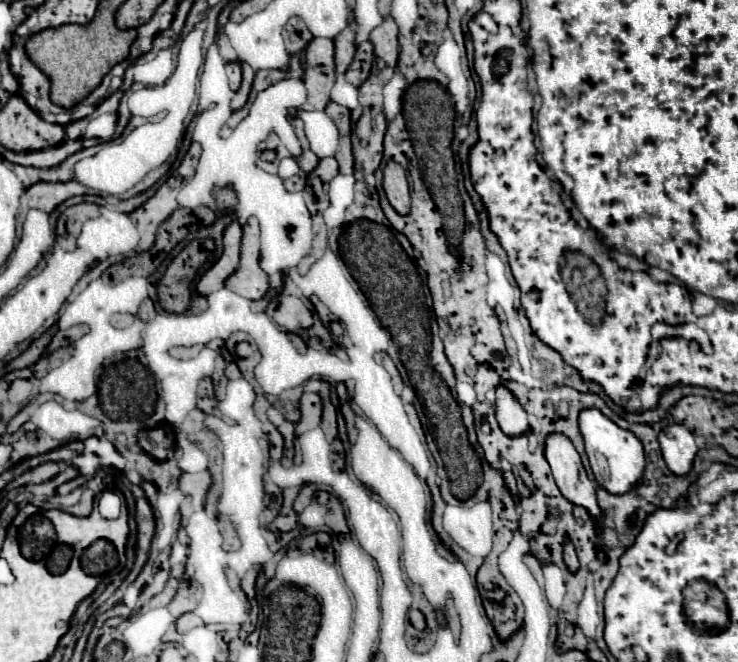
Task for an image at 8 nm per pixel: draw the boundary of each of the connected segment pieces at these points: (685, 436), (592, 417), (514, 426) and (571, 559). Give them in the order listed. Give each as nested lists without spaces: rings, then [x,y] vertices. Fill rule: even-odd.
[[[680,424],[674,426],[666,426],[660,436],[660,448],[662,448],[662,456],[664,462],[668,466],[668,470],[674,476],[686,476],[694,464],[694,458],[698,454],[698,446],[694,436],[690,434],[690,430],[686,430]]]
[[[584,410],[580,414],[580,432],[582,432],[584,442],[586,442],[586,454],[588,454],[588,460],[590,460],[590,468],[596,474],[596,480],[600,482],[600,486],[604,490],[608,490],[614,496],[622,496],[622,494],[626,494],[632,488],[642,484],[646,456],[644,456],[644,448],[642,448],[640,440],[632,432],[618,428],[612,420],[608,420],[598,410]],[[598,456],[604,456],[606,462],[608,462],[608,468],[610,468],[608,480],[598,476],[598,462],[596,462]]]
[[[506,388],[496,390],[496,418],[502,432],[510,438],[528,434],[528,414]]]
[[[564,542],[564,562],[566,562],[566,566],[568,566],[570,572],[576,572],[576,570],[580,568],[580,564],[578,564],[578,556],[576,556],[574,546],[572,546],[570,542]]]

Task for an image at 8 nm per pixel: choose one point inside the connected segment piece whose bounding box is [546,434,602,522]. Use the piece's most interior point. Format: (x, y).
(569, 473)

